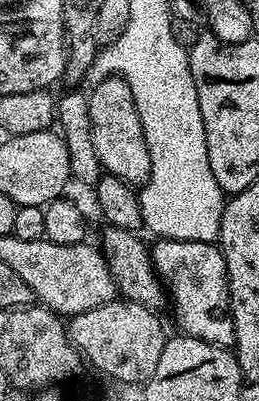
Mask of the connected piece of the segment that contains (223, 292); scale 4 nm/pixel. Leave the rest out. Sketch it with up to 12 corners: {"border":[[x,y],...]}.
{"border":[[213,242],[149,247],[188,338],[234,345],[226,261]]}

